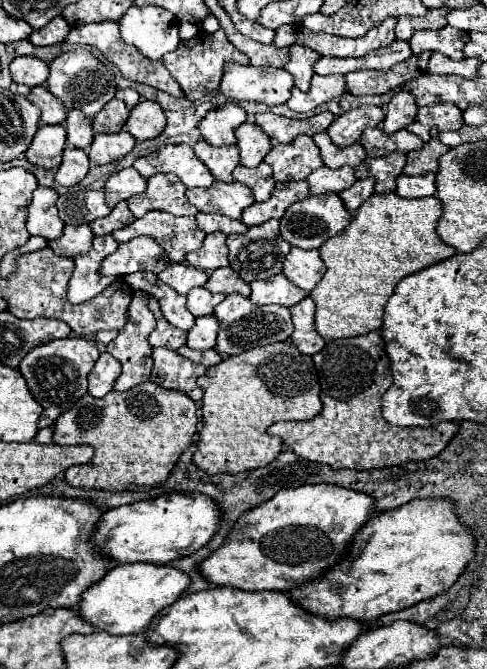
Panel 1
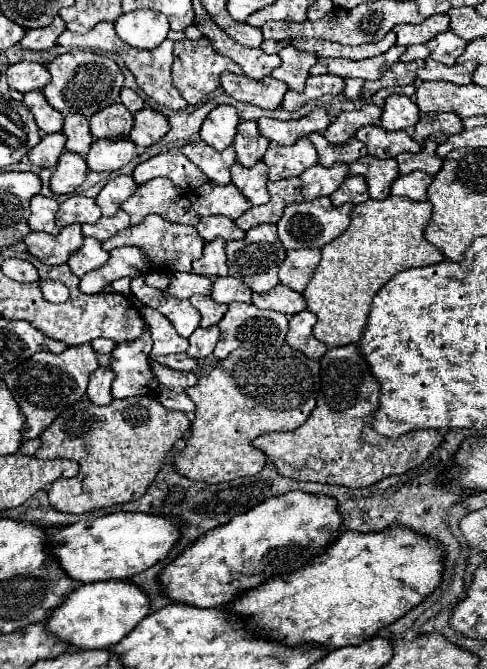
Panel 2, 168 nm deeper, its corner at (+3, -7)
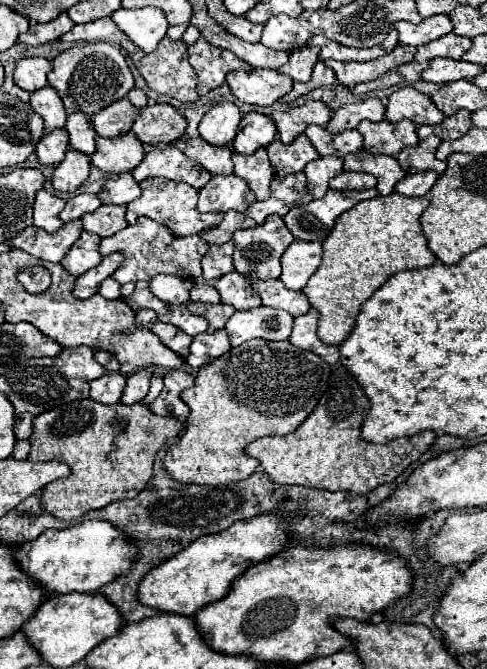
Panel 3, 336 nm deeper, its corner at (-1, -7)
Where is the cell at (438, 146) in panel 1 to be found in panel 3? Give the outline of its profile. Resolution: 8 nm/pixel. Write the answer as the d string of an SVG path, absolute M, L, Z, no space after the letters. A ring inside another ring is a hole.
M428 137L424 141L420 141L420 145L416 147L406 147L400 155L398 155L398 163L406 173L420 173L420 171L436 171L442 173L446 169L444 161L438 161L434 157L438 145L442 139L438 137Z

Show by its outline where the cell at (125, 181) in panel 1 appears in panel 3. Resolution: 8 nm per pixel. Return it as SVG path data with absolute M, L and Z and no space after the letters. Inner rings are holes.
M122 173L118 175L118 179L108 179L98 193L104 205L126 205L138 195L140 195L140 187L130 173Z

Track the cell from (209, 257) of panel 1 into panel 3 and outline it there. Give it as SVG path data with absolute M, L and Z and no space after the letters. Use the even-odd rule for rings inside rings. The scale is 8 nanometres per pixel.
M232 241L224 243L224 245L210 245L204 259L202 259L202 277L206 281L212 281L212 279L220 279L222 275L226 273L232 273L234 271L234 265L232 265Z

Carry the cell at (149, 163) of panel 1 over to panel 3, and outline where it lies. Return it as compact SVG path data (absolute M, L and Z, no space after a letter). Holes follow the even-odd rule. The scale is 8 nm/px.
M166 147L146 153L144 161L132 171L132 177L138 183L148 177L166 177L172 181L184 181L194 189L200 189L204 187L204 183L208 183L210 173L204 171L196 161L188 159L180 149Z

